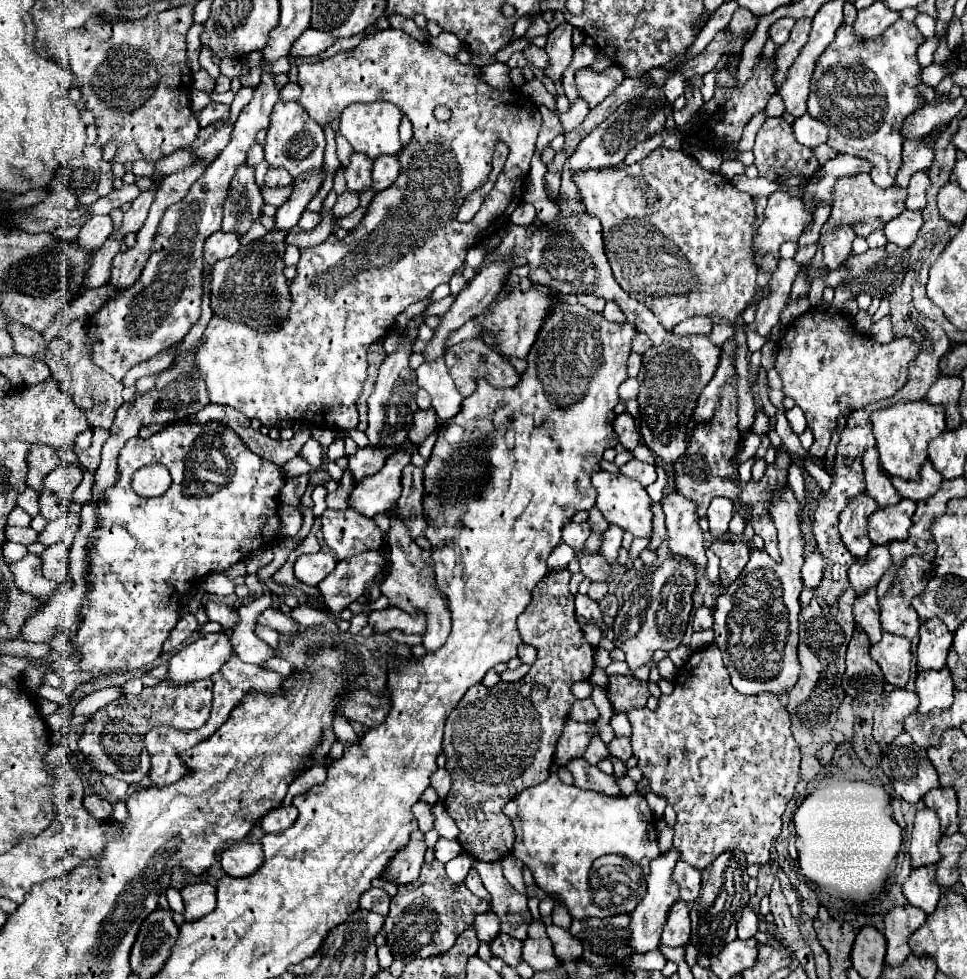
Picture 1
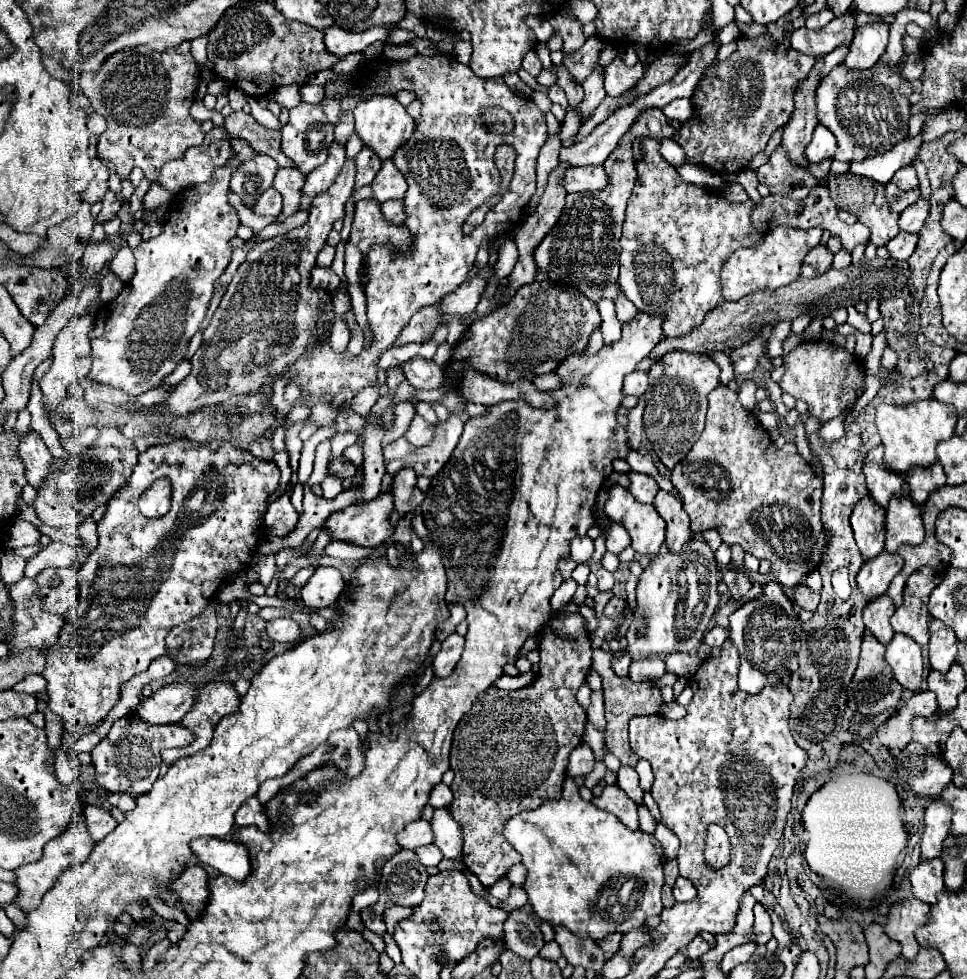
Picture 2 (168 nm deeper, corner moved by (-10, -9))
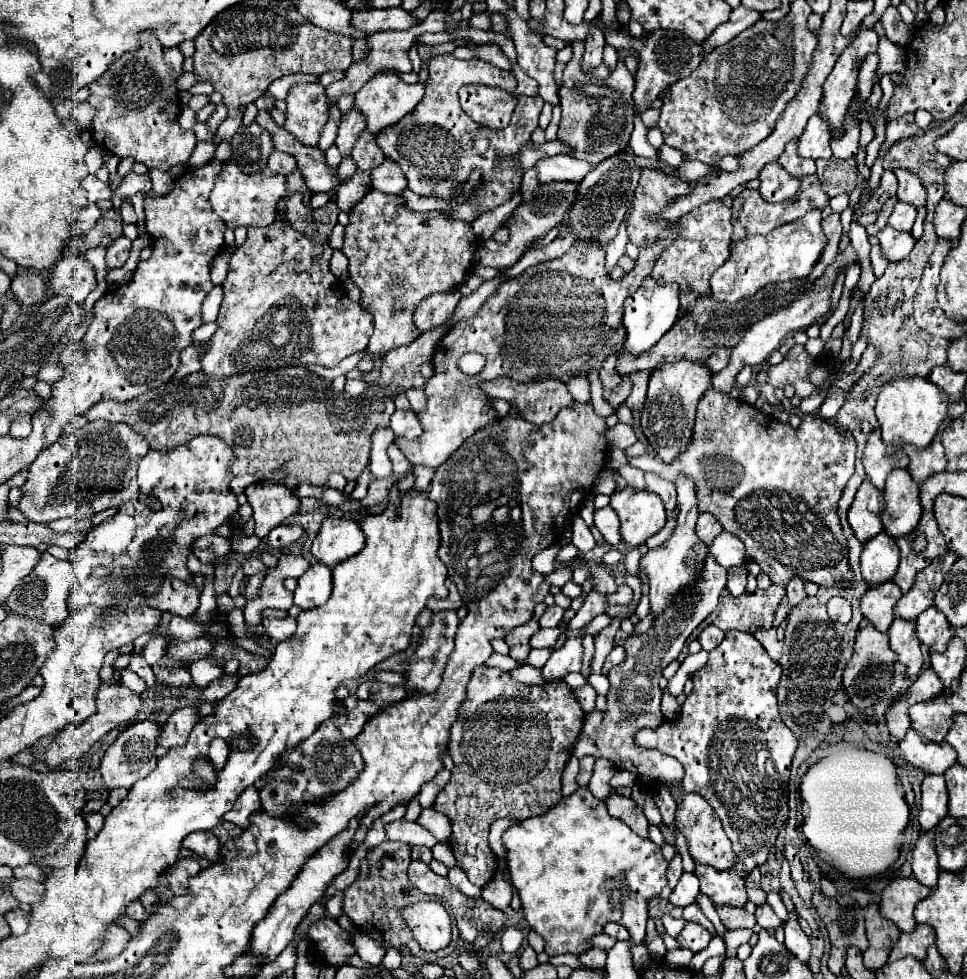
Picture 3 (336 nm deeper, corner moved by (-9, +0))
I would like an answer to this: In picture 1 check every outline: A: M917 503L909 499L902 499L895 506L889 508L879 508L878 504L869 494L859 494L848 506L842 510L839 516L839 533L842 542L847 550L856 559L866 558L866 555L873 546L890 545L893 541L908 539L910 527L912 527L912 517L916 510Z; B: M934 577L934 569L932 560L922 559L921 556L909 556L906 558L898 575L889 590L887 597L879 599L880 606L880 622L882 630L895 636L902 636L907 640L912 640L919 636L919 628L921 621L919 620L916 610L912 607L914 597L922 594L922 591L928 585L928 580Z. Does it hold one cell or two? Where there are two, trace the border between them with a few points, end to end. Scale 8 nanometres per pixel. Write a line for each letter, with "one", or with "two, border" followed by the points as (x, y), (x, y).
A: two, border (879, 508), (867, 518), (867, 533), (873, 544)
B: one

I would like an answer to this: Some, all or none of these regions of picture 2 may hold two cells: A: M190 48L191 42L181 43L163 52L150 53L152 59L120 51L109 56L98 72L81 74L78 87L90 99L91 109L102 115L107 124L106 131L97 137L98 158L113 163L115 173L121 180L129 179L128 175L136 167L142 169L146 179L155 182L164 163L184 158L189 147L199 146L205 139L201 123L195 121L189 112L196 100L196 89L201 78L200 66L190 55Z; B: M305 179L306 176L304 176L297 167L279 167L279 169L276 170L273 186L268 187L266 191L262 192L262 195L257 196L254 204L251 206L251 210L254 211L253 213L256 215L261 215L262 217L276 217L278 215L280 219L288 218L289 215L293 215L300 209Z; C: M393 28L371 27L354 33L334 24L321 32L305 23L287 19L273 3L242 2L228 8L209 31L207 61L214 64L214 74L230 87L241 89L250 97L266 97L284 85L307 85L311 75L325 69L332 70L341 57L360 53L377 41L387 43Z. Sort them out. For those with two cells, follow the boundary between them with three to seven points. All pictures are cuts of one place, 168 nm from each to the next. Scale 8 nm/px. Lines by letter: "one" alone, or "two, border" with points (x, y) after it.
A: one
B: two, border (273, 185), (282, 198), (282, 209), (279, 215)
C: two, border (323, 32), (323, 43), (339, 57)

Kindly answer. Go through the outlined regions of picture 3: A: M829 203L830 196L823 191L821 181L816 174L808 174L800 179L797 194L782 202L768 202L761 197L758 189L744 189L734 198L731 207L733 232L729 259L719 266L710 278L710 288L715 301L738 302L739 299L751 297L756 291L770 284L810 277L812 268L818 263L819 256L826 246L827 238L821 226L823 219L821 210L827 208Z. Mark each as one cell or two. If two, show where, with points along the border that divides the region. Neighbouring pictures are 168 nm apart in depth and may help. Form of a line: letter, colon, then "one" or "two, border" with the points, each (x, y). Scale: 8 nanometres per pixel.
A: two, border (820, 210), (810, 209), (800, 217), (774, 227), (767, 234), (747, 234), (732, 242)

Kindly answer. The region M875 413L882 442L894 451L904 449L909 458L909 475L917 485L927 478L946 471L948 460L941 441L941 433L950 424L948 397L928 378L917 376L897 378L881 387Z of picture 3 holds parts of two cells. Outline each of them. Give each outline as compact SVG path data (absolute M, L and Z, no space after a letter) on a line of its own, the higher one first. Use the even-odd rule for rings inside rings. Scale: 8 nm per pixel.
M917 376L897 378L881 387L875 413L885 446L894 451L904 449L906 445L927 449L948 417L948 397L928 378Z
M949 417L941 425L941 429L927 449L916 448L913 445L906 445L904 450L909 458L909 475L917 485L923 484L927 478L939 472L946 471L948 460L944 446L941 441L941 433L950 424Z

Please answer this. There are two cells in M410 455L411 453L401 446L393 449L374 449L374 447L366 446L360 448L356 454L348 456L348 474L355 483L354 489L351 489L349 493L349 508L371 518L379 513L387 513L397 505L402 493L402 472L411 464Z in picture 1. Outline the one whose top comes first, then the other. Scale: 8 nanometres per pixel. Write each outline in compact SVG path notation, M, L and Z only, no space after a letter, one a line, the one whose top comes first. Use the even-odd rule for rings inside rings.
M371 446L360 448L356 454L347 457L348 474L355 484L359 484L362 479L377 474L392 454L393 449L374 449Z
M401 446L393 448L393 454L377 474L362 479L351 489L349 508L371 518L379 513L387 513L397 505L402 493L402 472L411 464L410 455Z

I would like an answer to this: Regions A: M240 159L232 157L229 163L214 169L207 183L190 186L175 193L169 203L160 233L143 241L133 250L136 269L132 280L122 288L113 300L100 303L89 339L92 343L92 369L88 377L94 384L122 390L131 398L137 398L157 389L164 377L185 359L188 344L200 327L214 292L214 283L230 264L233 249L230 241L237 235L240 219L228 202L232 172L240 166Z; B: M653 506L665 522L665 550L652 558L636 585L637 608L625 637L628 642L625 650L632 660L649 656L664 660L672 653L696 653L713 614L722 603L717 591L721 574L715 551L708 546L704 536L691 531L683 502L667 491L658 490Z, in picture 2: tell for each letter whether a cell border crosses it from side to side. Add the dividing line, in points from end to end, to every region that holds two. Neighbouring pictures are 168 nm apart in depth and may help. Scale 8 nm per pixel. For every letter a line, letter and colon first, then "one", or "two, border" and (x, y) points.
A: one
B: two, border (692, 533), (679, 552), (665, 550)

